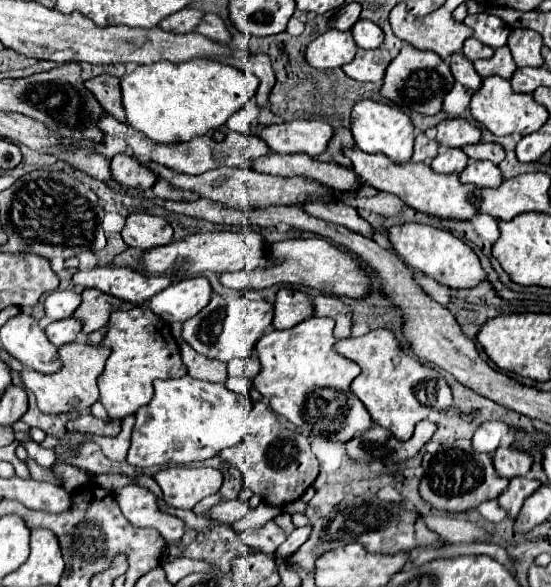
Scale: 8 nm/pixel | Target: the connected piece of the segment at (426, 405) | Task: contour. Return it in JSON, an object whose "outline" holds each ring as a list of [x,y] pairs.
{"outline":[[[378,328],[360,338],[344,338],[334,344],[336,352],[356,362],[362,372],[352,380],[350,390],[362,400],[372,422],[388,428],[398,440],[408,440],[414,426],[432,410],[444,410],[452,404],[452,392],[446,380],[432,368],[408,356],[390,330]]]}

